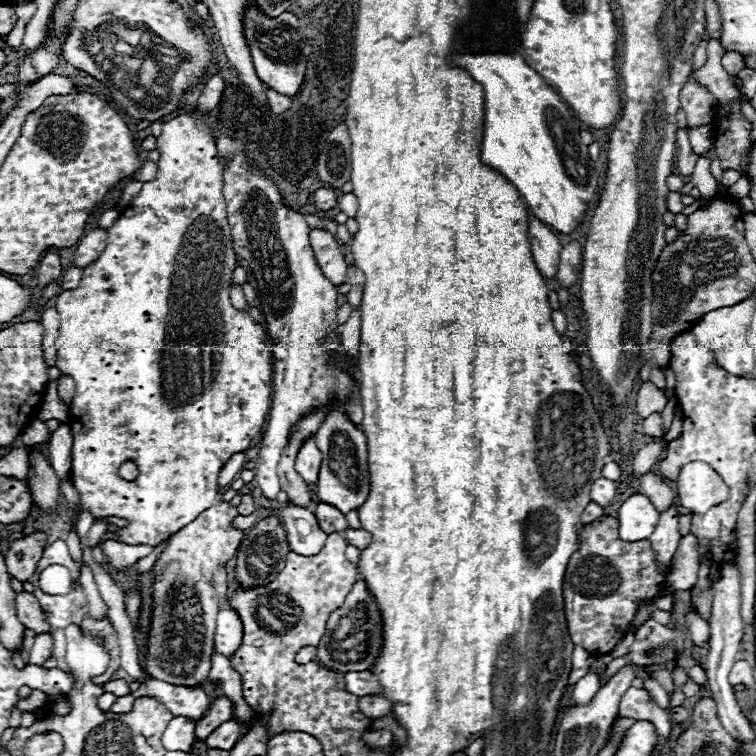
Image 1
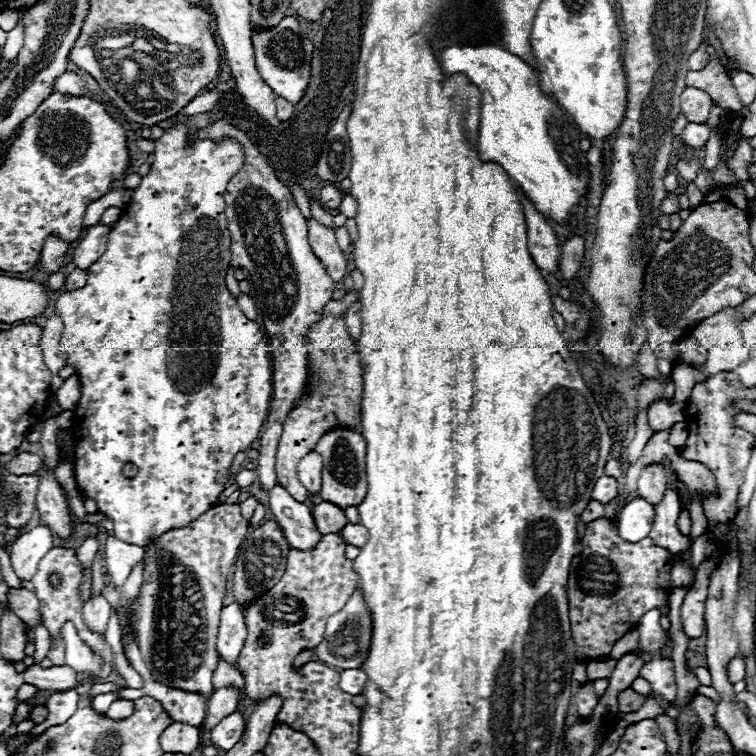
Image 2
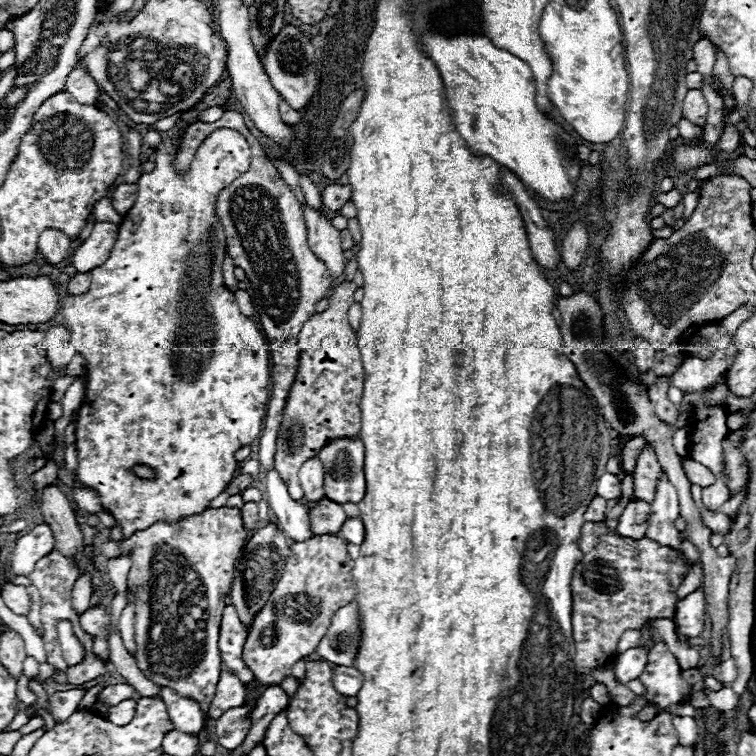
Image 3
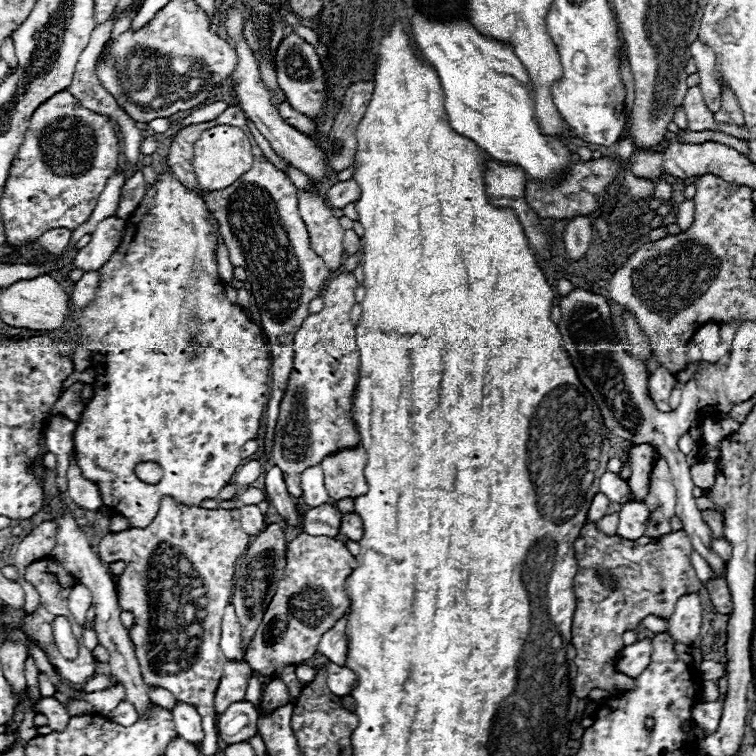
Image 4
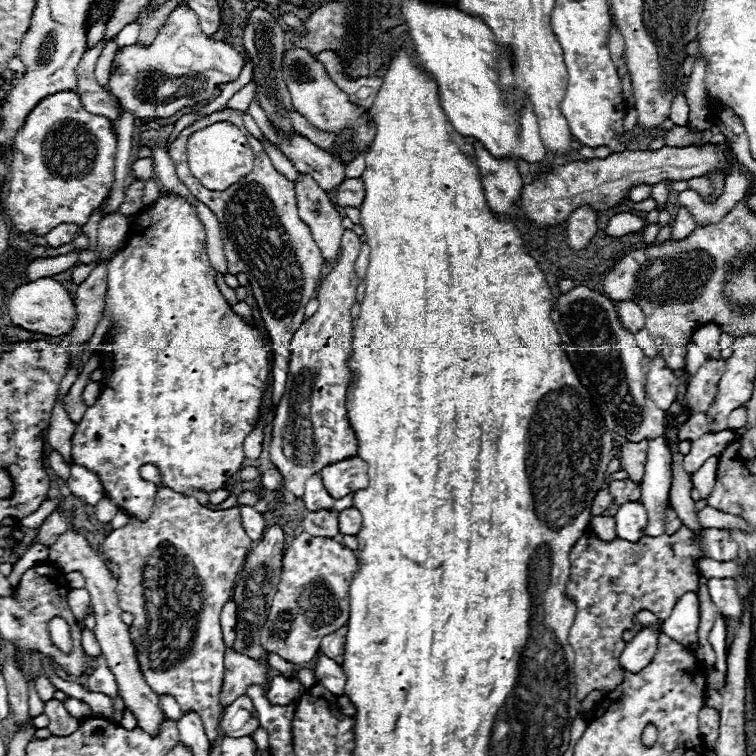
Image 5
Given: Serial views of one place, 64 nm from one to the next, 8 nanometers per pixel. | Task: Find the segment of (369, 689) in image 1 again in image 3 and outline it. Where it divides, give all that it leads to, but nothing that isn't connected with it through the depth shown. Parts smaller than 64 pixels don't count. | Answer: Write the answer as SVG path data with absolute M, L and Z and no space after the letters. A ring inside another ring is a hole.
M332 668L332 682L336 692L346 694L346 696L356 696L358 690L362 688L364 676L356 668Z

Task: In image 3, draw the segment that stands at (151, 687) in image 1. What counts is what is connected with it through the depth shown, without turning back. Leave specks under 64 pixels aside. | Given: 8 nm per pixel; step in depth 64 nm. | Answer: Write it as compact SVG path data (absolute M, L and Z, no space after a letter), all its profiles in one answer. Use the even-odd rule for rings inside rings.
M128 589L126 591L127 601L126 608L118 620L118 630L120 630L120 636L124 640L124 646L130 654L136 652L136 642L134 642L134 606L131 604L132 594ZM114 684L114 686L106 686L100 694L98 694L98 700L104 700L108 702L110 706L122 702L122 700L130 700L136 696L136 690L128 684ZM160 686L158 698L166 704L166 710L170 712L170 720L174 720L174 726L178 730L198 734L204 728L204 714L196 700L182 698L166 686Z

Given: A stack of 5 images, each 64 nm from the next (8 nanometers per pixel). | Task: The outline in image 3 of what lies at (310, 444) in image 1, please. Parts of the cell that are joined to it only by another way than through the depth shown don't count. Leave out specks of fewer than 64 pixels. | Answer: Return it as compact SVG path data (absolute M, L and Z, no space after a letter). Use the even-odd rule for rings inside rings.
M314 456L314 460L306 460L306 464L302 464L302 468L298 470L298 478L300 478L300 486L304 490L304 500L306 502L318 502L324 498L324 468L322 462Z

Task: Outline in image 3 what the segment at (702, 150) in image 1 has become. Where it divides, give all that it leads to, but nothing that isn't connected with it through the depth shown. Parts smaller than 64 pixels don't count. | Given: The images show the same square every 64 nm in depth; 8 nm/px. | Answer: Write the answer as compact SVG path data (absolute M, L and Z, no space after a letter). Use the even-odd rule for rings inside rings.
M682 118L682 120L678 122L678 128L680 128L680 136L682 136L684 140L688 140L688 142L696 142L696 140L702 138L702 134L704 134L704 128L698 128L698 126L690 124L686 118Z

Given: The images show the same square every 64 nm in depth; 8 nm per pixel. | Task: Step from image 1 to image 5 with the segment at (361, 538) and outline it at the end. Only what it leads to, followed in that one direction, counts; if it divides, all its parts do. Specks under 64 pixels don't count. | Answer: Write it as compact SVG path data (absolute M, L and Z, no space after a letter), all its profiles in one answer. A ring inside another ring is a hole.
M348 508L338 512L338 528L340 534L348 534L348 536L356 536L362 528L362 516L356 508Z

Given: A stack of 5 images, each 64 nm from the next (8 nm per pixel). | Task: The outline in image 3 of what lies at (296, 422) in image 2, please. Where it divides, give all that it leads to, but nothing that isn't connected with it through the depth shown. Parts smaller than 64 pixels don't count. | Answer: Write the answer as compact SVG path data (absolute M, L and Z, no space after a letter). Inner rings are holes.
M342 282L334 288L330 294L332 306L316 316L312 316L300 330L298 334L298 348L300 348L300 364L298 364L298 374L290 392L290 398L284 406L282 412L282 424L278 430L278 440L276 440L276 454L274 454L274 468L282 476L282 482L286 484L290 496L294 500L304 498L304 490L298 484L298 470L300 466L312 458L318 456L320 448L326 444L330 438L340 438L340 436L352 436L356 438L360 432L360 398L364 390L364 368L360 362L360 350L356 346L356 334L352 332L348 324L348 308L354 304L354 282Z

